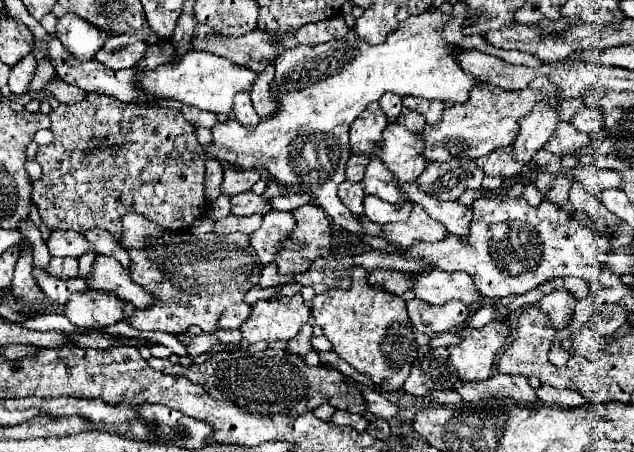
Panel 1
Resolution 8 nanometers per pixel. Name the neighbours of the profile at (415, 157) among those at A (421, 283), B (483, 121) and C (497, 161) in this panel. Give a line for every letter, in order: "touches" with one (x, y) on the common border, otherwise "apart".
A: apart
B: touches (422, 148)
C: apart

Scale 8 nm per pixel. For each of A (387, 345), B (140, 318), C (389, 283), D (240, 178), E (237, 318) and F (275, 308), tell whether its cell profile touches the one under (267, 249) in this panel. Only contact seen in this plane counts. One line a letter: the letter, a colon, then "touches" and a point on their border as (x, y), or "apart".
A: apart
B: touches (254, 250)
C: apart
D: apart
E: apart
F: apart

